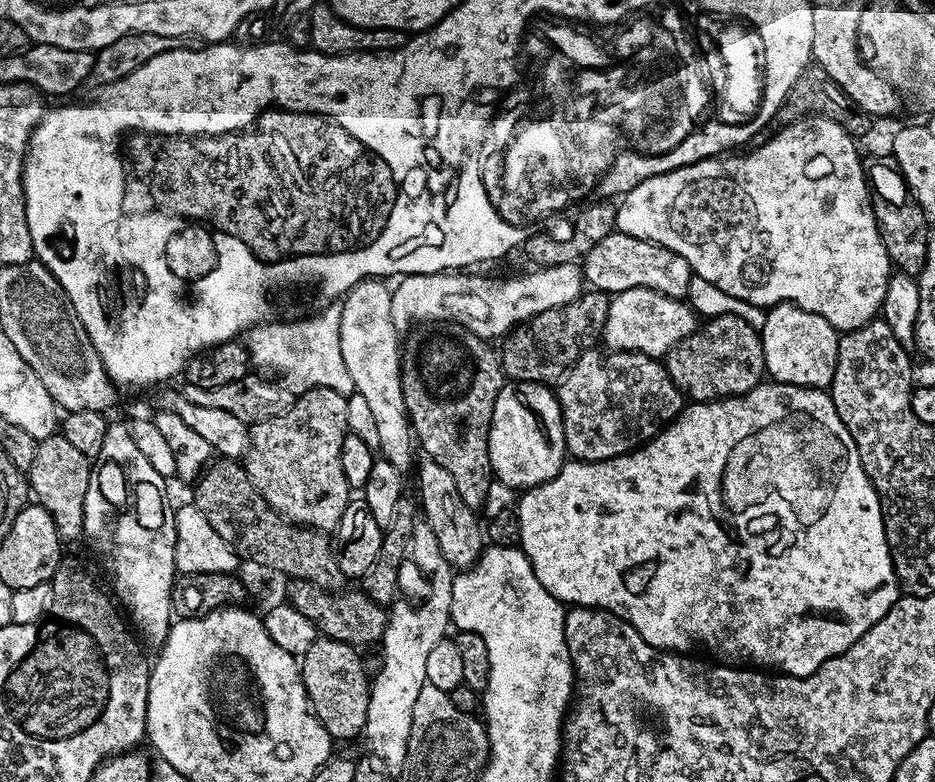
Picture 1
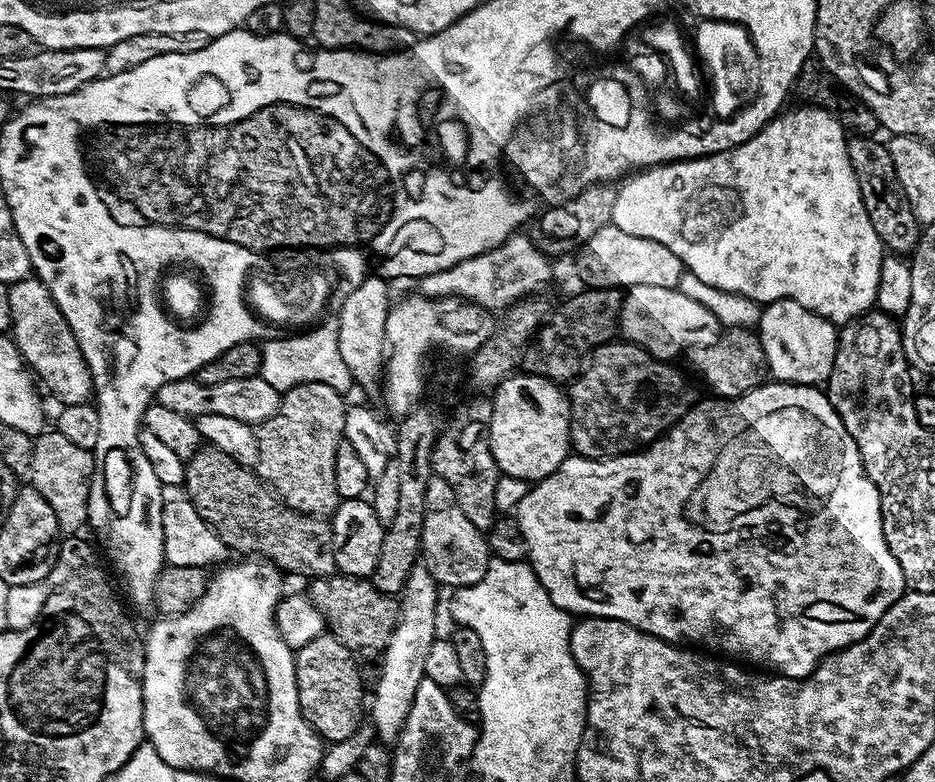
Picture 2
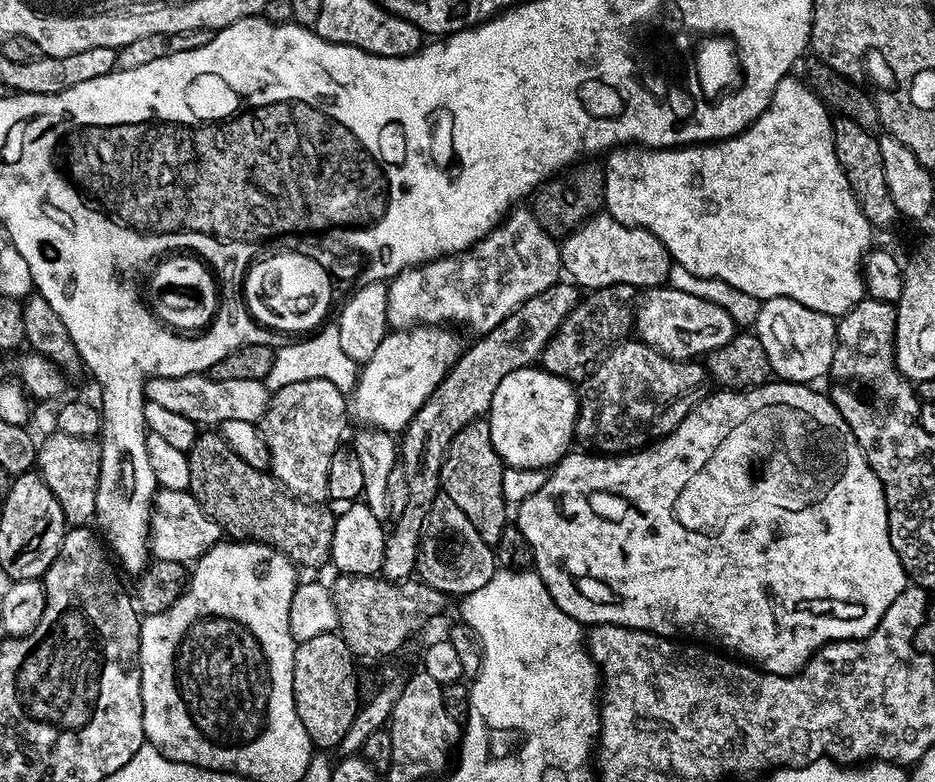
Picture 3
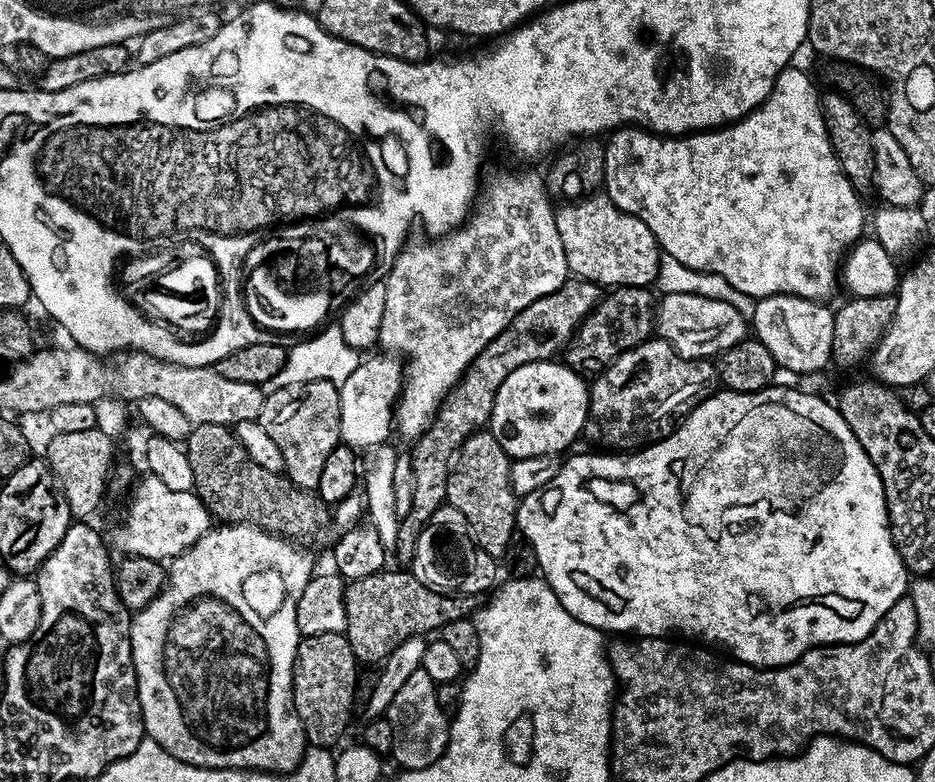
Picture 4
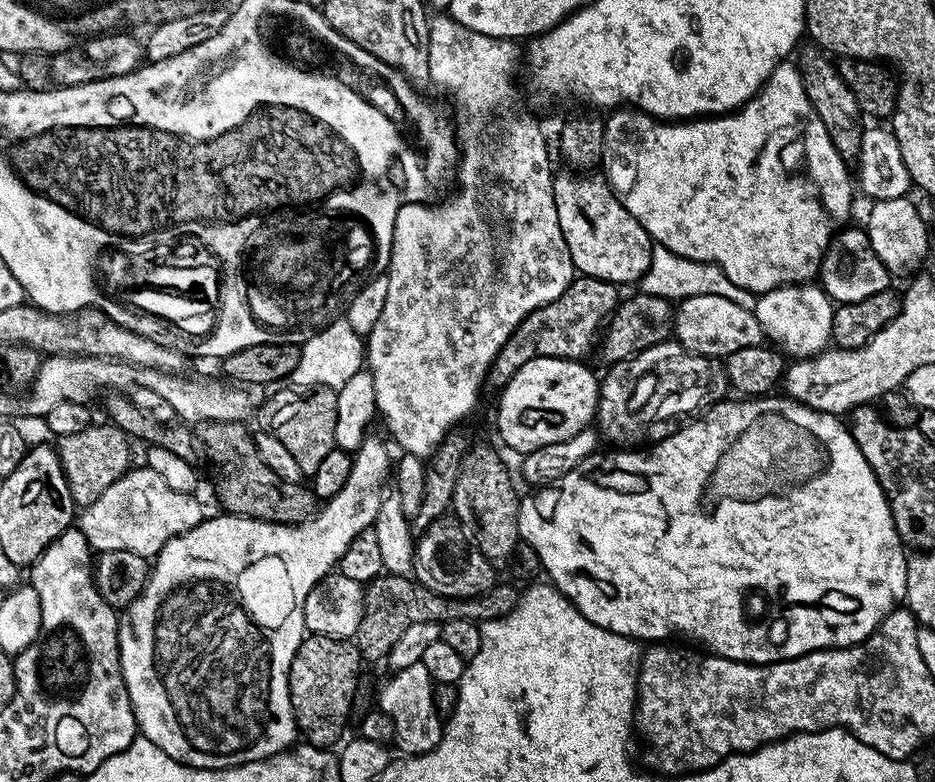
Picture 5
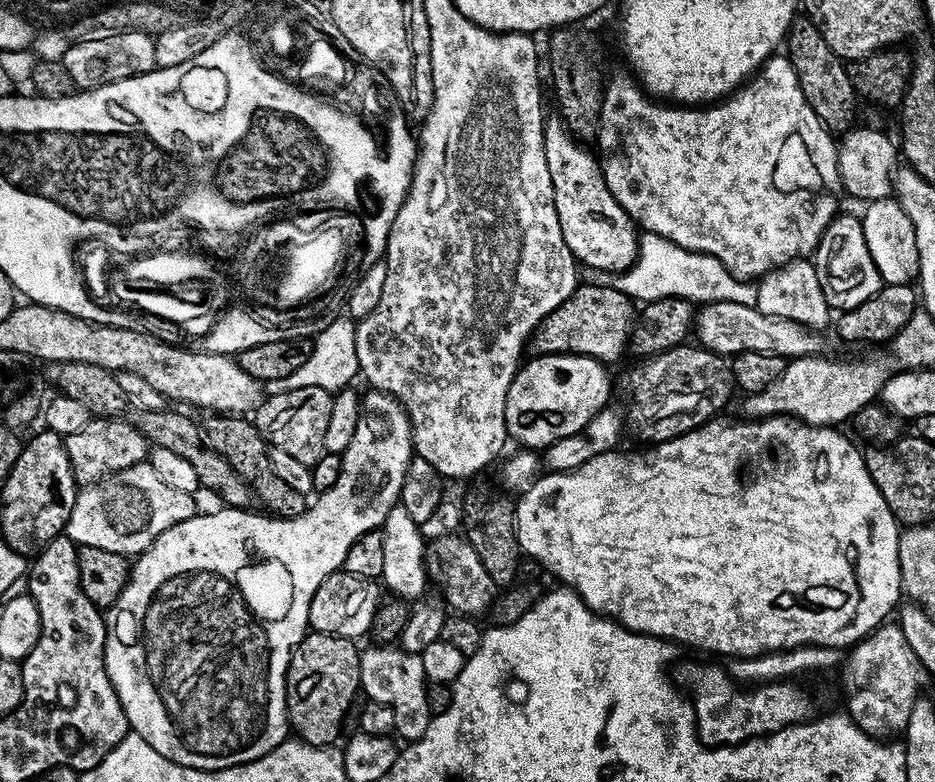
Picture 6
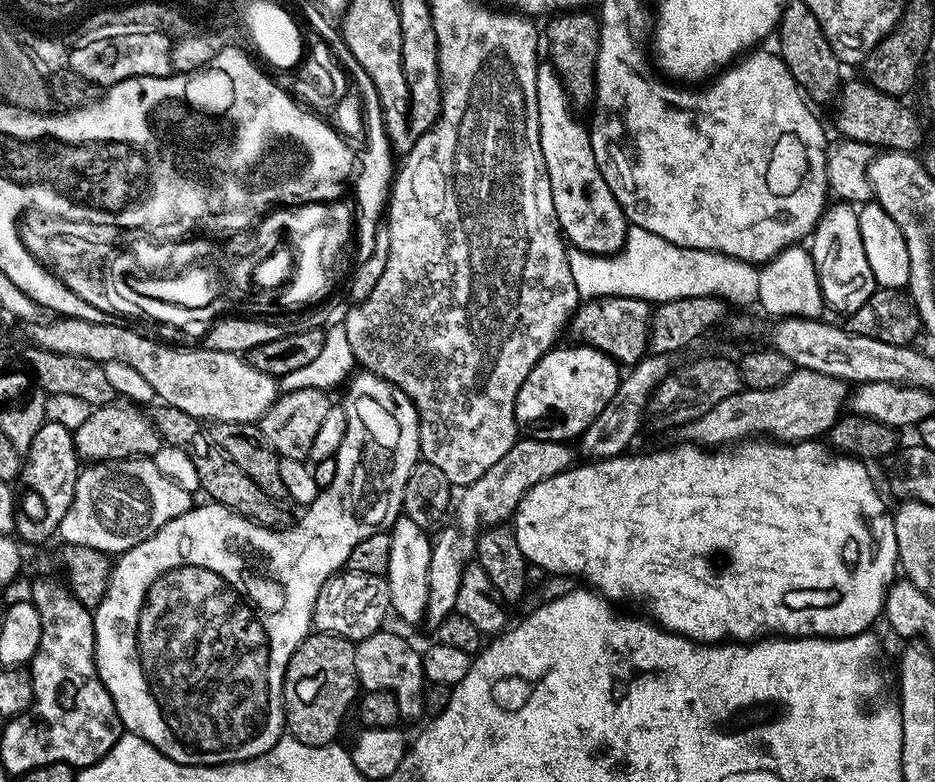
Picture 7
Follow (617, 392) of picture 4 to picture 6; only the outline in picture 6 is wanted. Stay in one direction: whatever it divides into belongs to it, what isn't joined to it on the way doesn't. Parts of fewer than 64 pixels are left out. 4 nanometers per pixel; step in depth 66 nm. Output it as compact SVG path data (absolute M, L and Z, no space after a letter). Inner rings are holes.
M685 342L680 345L679 348L671 348L670 350L666 350L662 354L658 354L657 356L647 357L643 361L644 364L641 368L636 368L632 373L628 376L628 406L626 405L626 428L630 433L633 432L634 435L637 436L640 440L648 440L649 445L655 446L661 444L662 442L666 442L667 440L672 440L676 436L681 436L682 434L686 434L687 432L693 432L695 428L700 427L701 424L707 424L709 420L713 419L717 414L723 413L720 412L724 407L728 404L728 399L731 398L732 392L734 393L734 389L736 388L736 380L732 377L732 366L731 363L725 357L722 357L717 354L717 352L712 352L708 348L701 348L699 346L693 346L691 348L691 343Z

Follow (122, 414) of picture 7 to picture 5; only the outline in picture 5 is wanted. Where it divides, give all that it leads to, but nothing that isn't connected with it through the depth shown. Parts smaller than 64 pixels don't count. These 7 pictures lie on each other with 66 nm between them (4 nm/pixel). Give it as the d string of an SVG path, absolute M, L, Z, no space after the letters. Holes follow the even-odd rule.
M93 422L76 434L59 437L54 444L58 458L62 462L62 470L68 479L70 494L77 506L94 503L98 494L102 494L102 490L106 490L106 486L110 486L115 480L122 478L133 463L132 452L128 449L130 437L115 424L103 423Z

